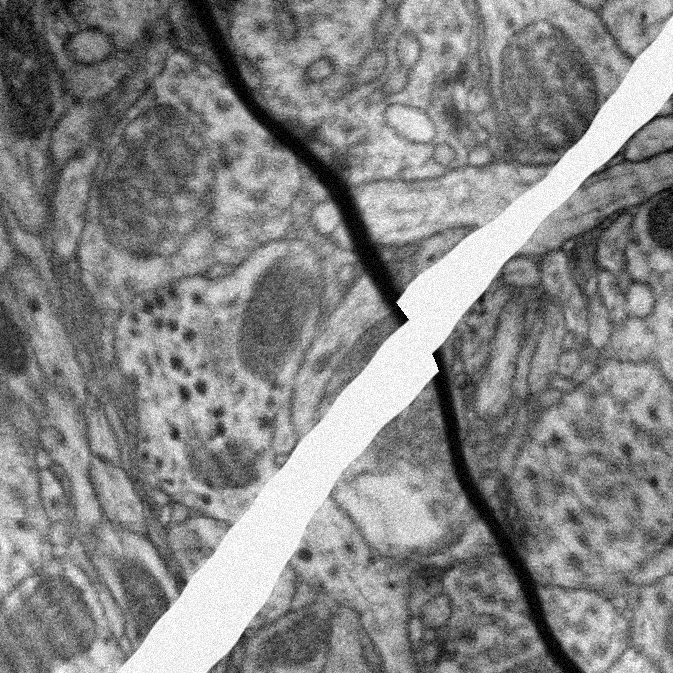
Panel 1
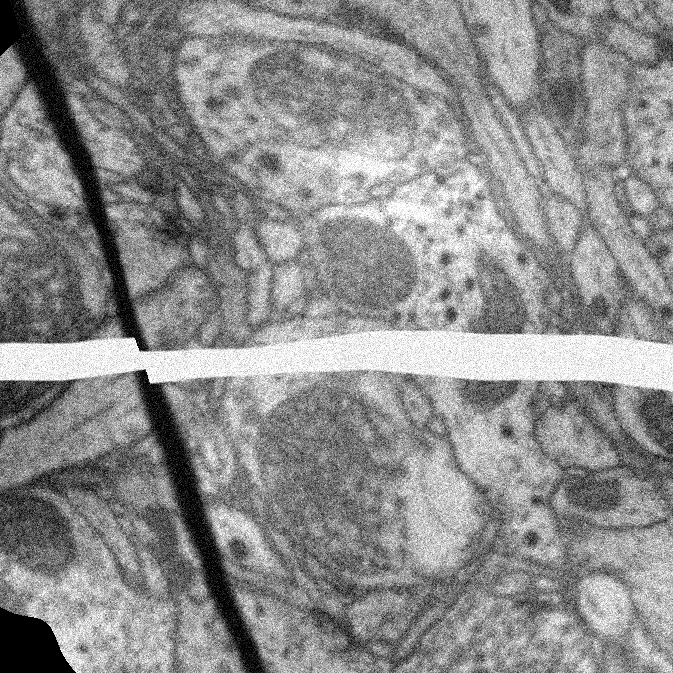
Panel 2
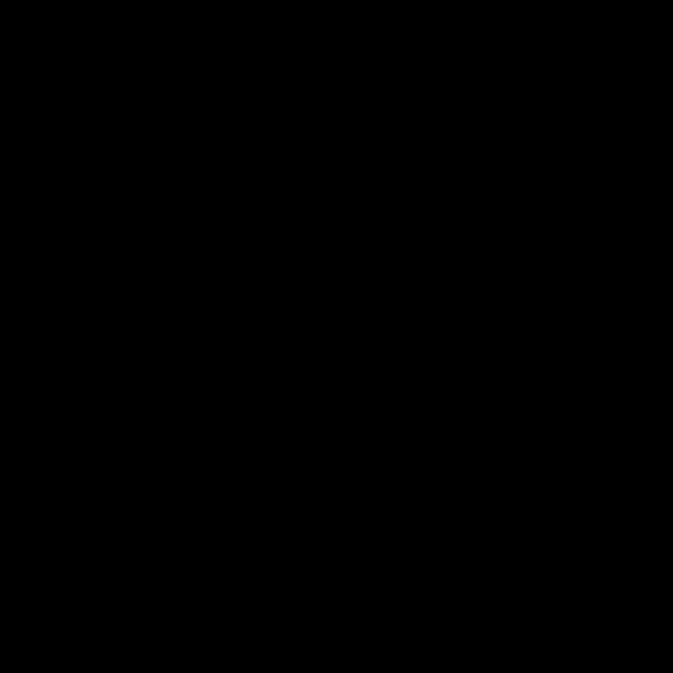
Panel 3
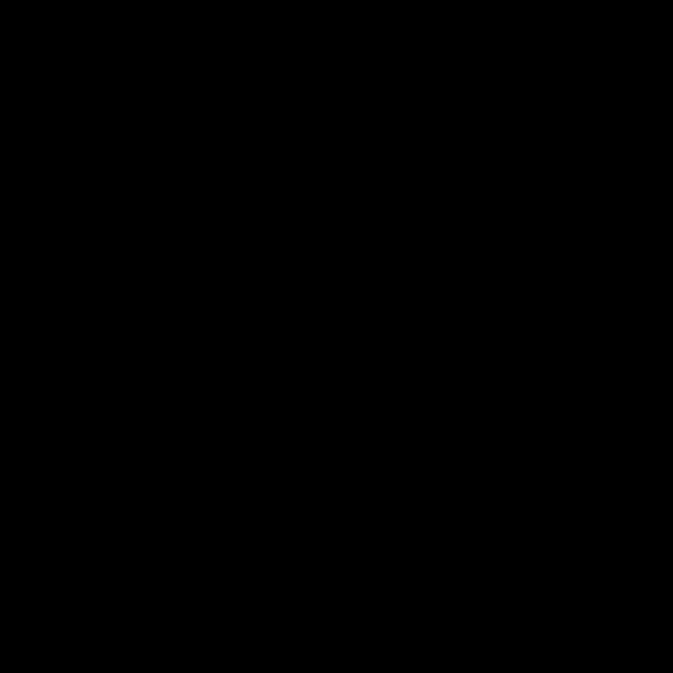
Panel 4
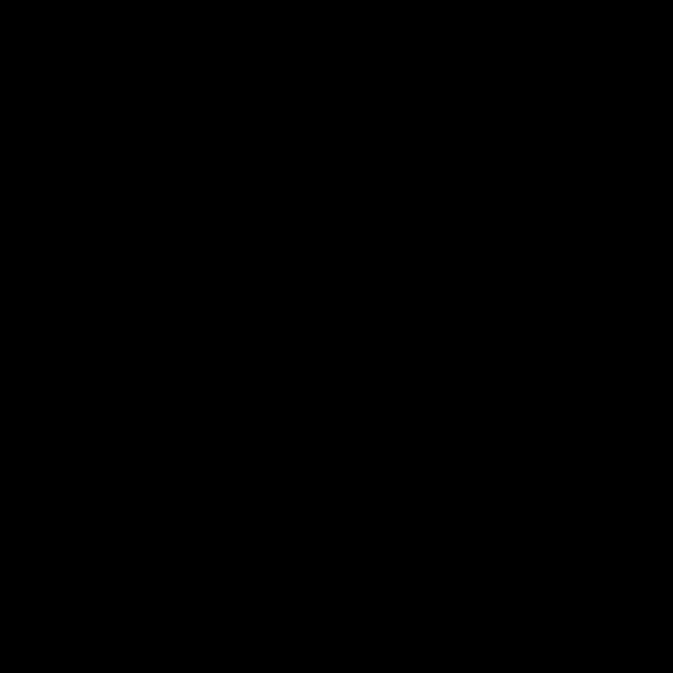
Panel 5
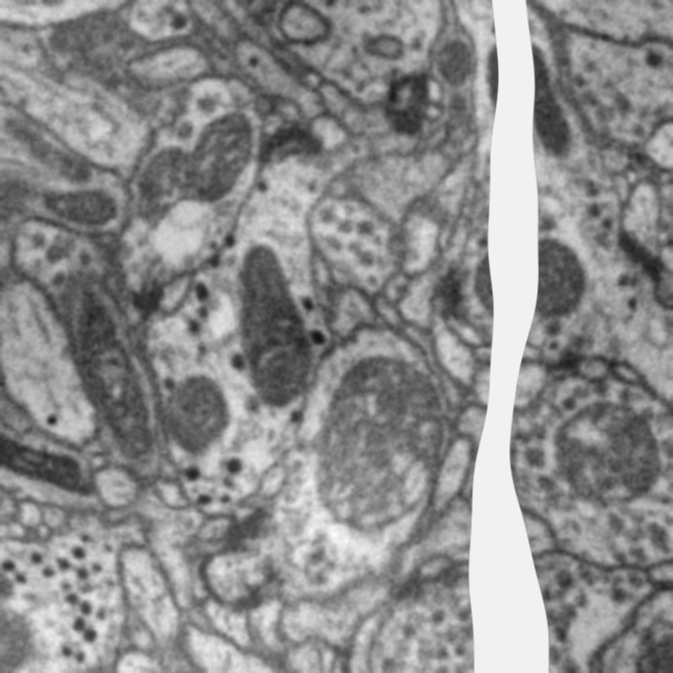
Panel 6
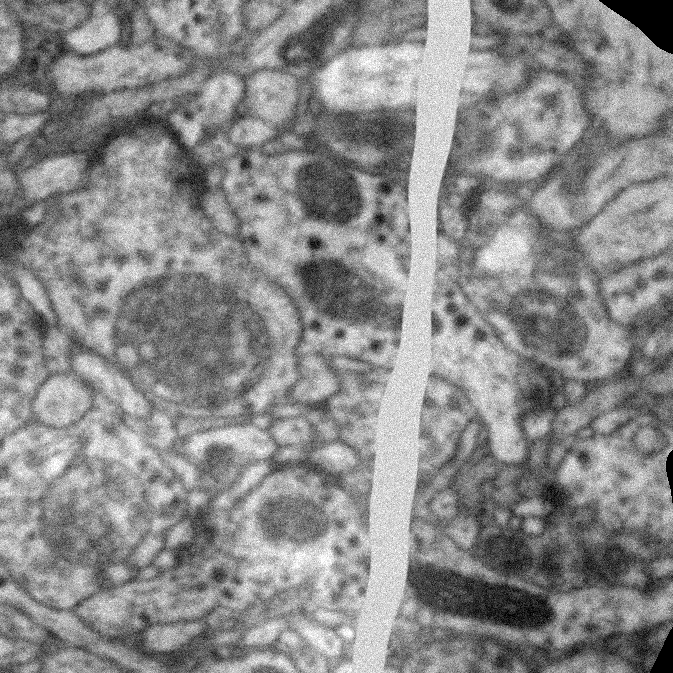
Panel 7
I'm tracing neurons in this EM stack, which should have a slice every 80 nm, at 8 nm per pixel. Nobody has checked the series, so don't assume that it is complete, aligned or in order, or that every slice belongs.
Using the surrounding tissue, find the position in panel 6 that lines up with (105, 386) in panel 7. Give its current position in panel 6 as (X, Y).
(447, 502)

